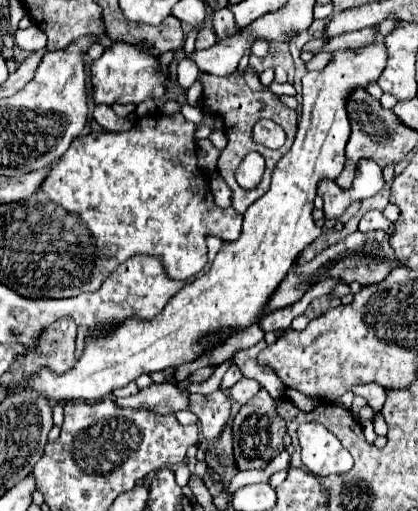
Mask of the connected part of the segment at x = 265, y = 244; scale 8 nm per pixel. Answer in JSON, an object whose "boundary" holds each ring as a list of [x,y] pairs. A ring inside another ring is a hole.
{"boundary":[[[388,16],[376,24],[376,38],[372,44],[336,50],[322,70],[308,72],[302,78],[302,112],[294,144],[278,160],[270,190],[246,210],[240,238],[222,244],[208,274],[186,284],[154,320],[142,322],[130,318],[104,338],[88,338],[80,360],[70,372],[56,376],[50,370],[40,370],[26,384],[44,394],[52,406],[60,400],[100,400],[112,390],[136,380],[140,374],[170,366],[176,368],[196,360],[206,348],[206,342],[198,342],[206,332],[212,334],[210,338],[216,338],[216,330],[224,330],[226,334],[230,330],[240,332],[258,322],[268,298],[286,278],[298,254],[322,234],[312,220],[314,196],[322,180],[338,178],[344,168],[344,148],[350,136],[346,102],[354,90],[366,90],[370,82],[380,78],[388,58],[384,36],[390,34],[398,22],[396,16]]]}

